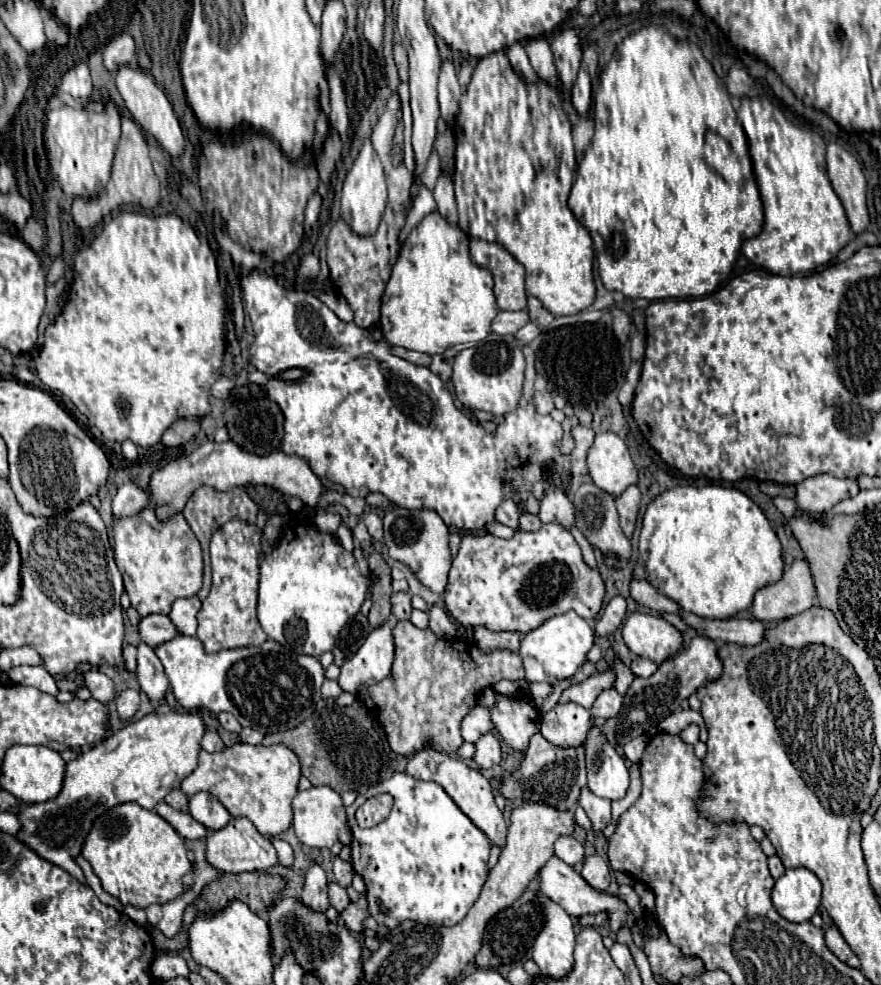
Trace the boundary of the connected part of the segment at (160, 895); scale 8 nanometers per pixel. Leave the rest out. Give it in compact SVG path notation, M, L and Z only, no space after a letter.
M123 803L115 809L109 809L103 817L99 817L87 835L87 841L83 845L83 857L91 863L93 871L101 879L101 885L107 893L117 897L123 905L135 905L135 907L149 907L151 903L167 903L183 893L183 875L191 873L193 863L187 857L185 841L179 837L179 833L157 813L143 809L137 803Z

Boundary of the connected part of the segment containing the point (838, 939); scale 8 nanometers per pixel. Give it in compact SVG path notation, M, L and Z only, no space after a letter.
M831 925L831 927L825 931L825 943L827 943L827 947L829 947L843 963L847 963L847 965L851 965L851 967L855 967L855 969L861 969L857 955L849 949L849 945L845 943L845 939L841 937L841 933L839 933L839 929L837 929L835 925Z

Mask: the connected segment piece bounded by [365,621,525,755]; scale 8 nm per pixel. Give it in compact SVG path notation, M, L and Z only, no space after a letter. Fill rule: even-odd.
M397 621L397 625L393 627L393 643L395 643L395 659L391 675L367 687L365 705L379 719L391 749L399 755L411 755L415 753L415 749L421 749L427 741L433 741L433 747L443 753L455 753L463 745L461 721L477 705L477 697L481 695L481 691L485 687L495 685L501 679L515 681L525 677L523 661L517 653L497 649L493 653L479 653L477 657L473 657L467 645L459 641L441 639L429 627L419 629L411 621Z

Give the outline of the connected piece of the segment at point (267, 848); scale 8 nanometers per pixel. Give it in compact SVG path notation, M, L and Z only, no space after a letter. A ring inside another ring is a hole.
M235 817L231 823L219 831L213 831L207 837L207 859L213 867L217 867L223 873L243 873L243 871L267 871L273 865L277 865L277 853L275 847L267 837L263 837L251 821L245 817Z

